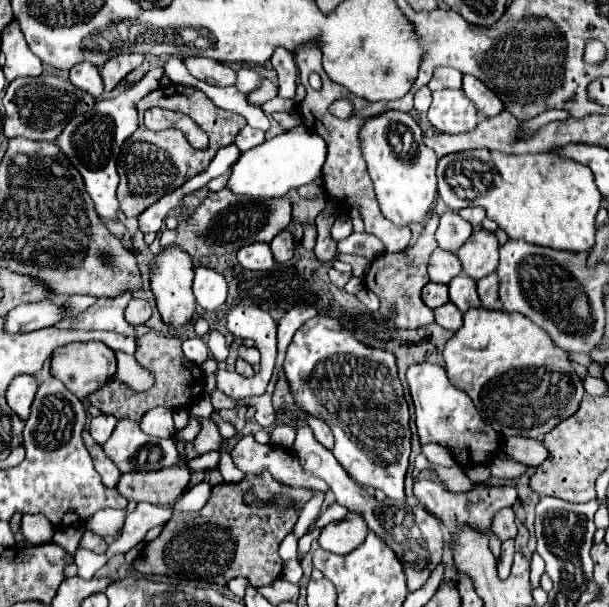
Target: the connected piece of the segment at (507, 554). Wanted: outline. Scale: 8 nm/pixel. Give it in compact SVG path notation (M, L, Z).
M507 539L501 545L501 561L499 561L499 569L497 569L501 579L505 579L509 575L511 563L513 563L513 539Z

